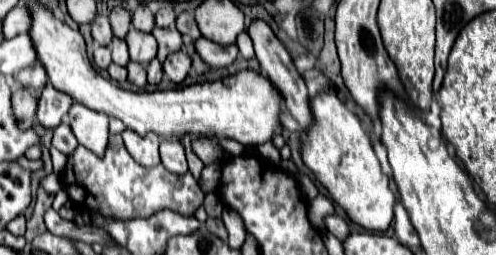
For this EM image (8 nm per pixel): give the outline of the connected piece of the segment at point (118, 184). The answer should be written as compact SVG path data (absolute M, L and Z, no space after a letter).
M112 135L108 143L108 151L104 159L92 155L86 147L76 147L72 155L68 155L66 167L62 171L62 185L72 203L82 205L84 209L98 213L106 219L146 219L162 209L176 211L180 215L192 217L196 209L204 201L204 193L192 173L172 175L164 165L142 167L138 165L130 153L126 151L122 137Z

